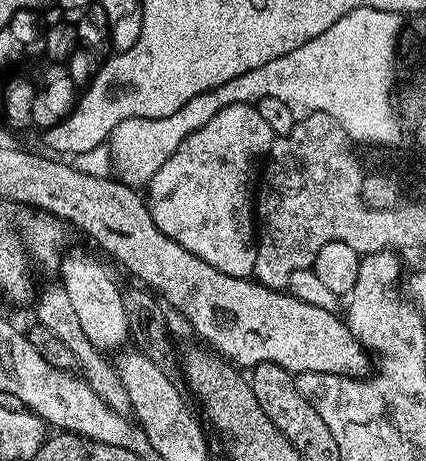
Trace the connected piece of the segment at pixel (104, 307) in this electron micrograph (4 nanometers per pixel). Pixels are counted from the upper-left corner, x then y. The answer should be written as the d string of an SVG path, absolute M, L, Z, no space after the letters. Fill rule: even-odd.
M70 248L59 260L60 283L68 295L79 322L91 344L101 351L116 349L129 340L129 327L124 312L120 287L110 277L105 267L92 255L82 249Z

